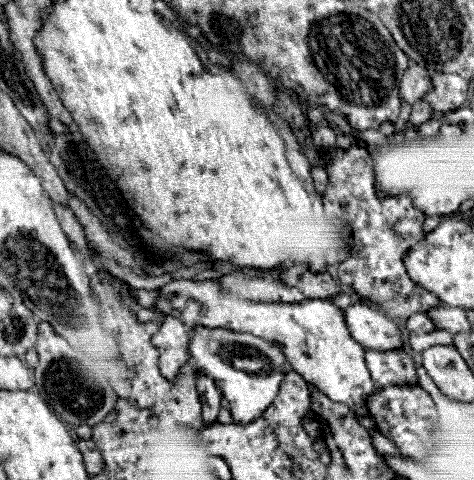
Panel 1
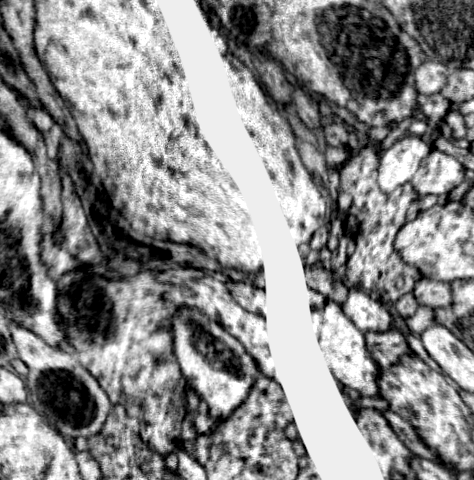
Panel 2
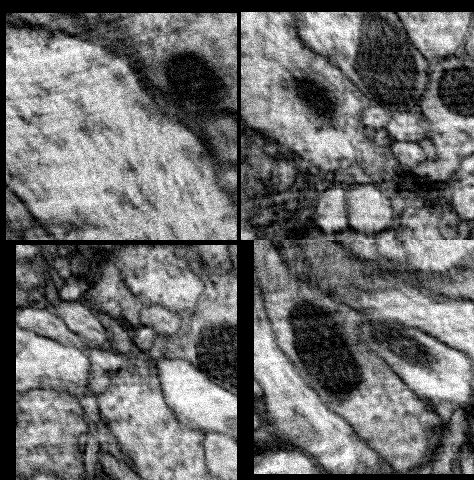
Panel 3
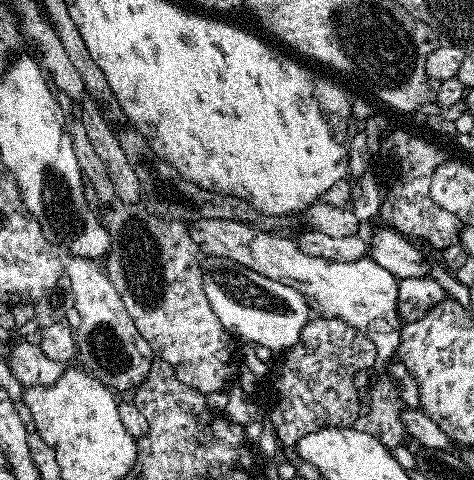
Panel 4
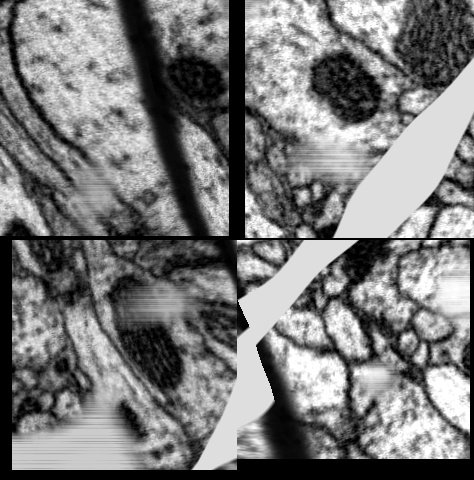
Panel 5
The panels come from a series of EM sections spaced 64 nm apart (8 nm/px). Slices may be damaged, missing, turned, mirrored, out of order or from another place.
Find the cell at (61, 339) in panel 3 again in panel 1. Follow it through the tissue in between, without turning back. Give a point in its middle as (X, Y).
(257, 289)

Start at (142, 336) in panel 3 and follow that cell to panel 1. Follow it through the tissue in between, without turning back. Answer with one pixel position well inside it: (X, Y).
(418, 324)

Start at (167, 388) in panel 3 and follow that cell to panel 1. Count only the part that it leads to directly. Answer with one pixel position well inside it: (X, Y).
(446, 367)

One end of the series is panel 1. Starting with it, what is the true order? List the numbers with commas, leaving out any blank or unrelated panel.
1, 2, 4, 5, 3

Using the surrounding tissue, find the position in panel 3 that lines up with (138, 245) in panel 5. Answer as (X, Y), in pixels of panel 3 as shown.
(311, 265)

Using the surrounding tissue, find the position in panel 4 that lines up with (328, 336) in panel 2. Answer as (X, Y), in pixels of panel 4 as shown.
(360, 287)

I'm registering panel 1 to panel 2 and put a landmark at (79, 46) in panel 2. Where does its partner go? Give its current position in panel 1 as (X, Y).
(76, 48)

